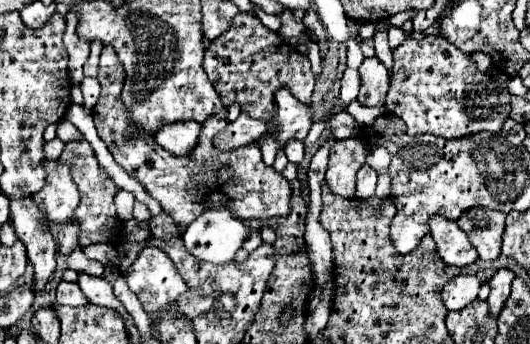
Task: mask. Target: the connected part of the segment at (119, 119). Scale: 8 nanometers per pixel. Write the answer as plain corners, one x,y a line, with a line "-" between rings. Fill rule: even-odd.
104,46
100,54
98,80
102,92
98,104
92,110
98,136
106,142
114,160
132,178
136,178
154,200
160,202
162,210
170,218
174,218
178,226
186,228
190,222
194,222
202,212
210,208
224,208
234,218
240,220
268,220
274,216
290,214
290,198
292,198
290,182
280,172
262,162
258,142
250,142
236,150
218,150
214,146
214,136
226,128
226,122
210,118
210,122
202,124
198,150
194,150
190,158
174,158
172,154
164,154
164,150
162,154
156,154
158,146
154,138
130,140
130,120
126,118
126,110
122,110
122,102
118,98
124,74
114,50
108,46

